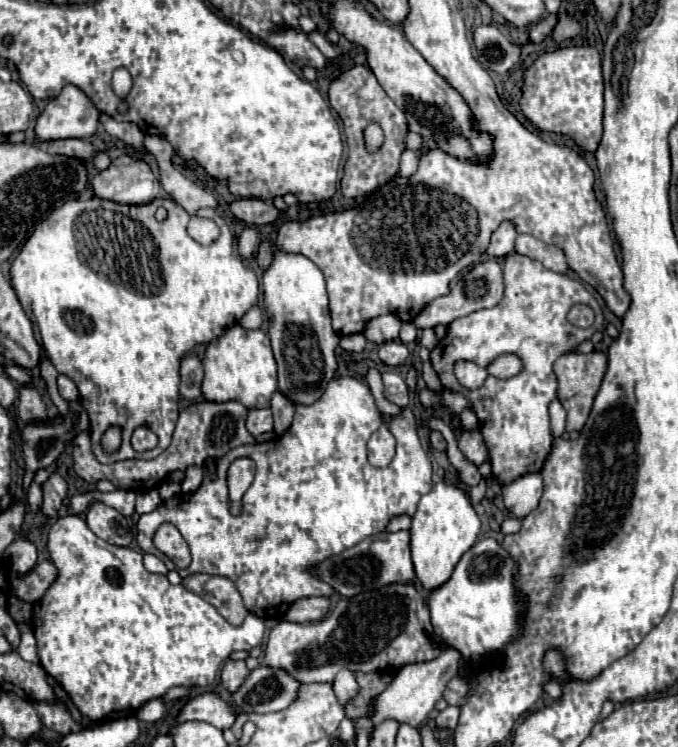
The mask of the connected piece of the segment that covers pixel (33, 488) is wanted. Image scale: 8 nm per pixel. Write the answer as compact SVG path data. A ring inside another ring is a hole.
M32 483L28 489L28 505L32 513L36 513L42 505L42 487L38 483Z

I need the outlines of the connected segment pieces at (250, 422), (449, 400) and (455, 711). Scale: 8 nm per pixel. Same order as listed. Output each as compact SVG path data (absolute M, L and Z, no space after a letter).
M252 409L246 419L246 429L254 437L260 437L262 433L272 431L272 411L270 409Z
M444 391L444 403L456 413L456 415L460 415L464 409L468 409L470 407L470 401L468 401L468 397L464 397L464 395L460 395L460 393L454 393L454 391Z
M450 705L450 707L446 707L446 709L436 717L436 723L438 723L438 727L454 729L456 723L458 723L458 715L460 715L460 707Z

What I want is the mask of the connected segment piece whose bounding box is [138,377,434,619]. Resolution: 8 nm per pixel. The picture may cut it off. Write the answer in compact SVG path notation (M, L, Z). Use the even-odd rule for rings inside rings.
M338 377L338 379L332 379L332 381L328 383L322 399L320 399L318 403L314 403L314 407L296 407L294 421L292 421L290 429L288 429L284 435L280 435L280 437L276 437L276 439L272 439L272 441L268 441L268 443L254 443L254 445L250 445L250 447L236 447L234 451L228 451L224 457L220 457L220 459L216 461L216 475L214 475L212 481L202 483L200 489L194 491L194 493L190 493L188 497L186 497L186 493L178 493L178 495L174 495L174 497L170 497L170 499L166 499L166 501L162 501L152 513L142 515L140 521L138 521L138 545L140 545L140 549L142 549L144 553L152 553L152 555L160 557L160 559L166 563L168 569L176 569L176 567L172 565L172 561L166 559L166 557L164 557L158 549L154 549L154 545L152 545L152 535L154 535L154 531L156 531L162 523L172 523L172 525L176 525L178 531L182 533L182 537L186 539L186 543L188 543L188 547L190 547L190 553L192 553L192 563L190 563L190 567L186 567L186 569L176 569L176 571L180 573L180 577L186 577L186 575L192 575L192 573L208 573L208 575L224 575L224 577L230 577L230 579L236 583L236 587L238 587L238 591L240 591L240 595L242 595L242 599L244 599L246 609L248 609L250 613L262 617L262 619L272 619L272 617L278 619L278 617L284 617L286 609L288 609L294 601L304 599L304 597L332 597L334 589L332 589L332 587L326 587L326 583L318 583L318 579L314 579L314 577L310 575L310 571L308 571L310 565L320 563L322 559L326 559L326 557L330 557L330 555L342 553L342 551L348 549L348 547L354 547L358 541L366 539L368 535L374 535L374 533L384 531L384 527L390 523L390 519L394 519L394 517L398 517L398 515L408 515L408 517L412 517L412 515L416 513L416 505L418 505L420 497L426 495L426 493L434 487L434 483L432 483L432 463L430 463L430 457L428 457L428 453L424 451L424 447L422 447L422 443L420 443L418 423L416 423L416 417L414 417L414 413L412 413L410 407L402 407L398 415L394 415L394 417L388 419L388 429L390 429L390 433L396 437L396 455L394 455L392 463L390 463L388 467L382 467L382 469L372 467L372 465L368 463L366 443L368 443L370 435L372 435L382 423L386 423L386 419L384 419L384 415L378 411L376 399L374 399L370 387L368 387L364 381L358 381L358 379L354 379L354 377ZM242 457L248 457L248 459L252 459L252 461L256 463L256 475L254 475L254 481L252 481L250 489L244 493L244 499L242 499L242 515L232 517L230 511L228 511L226 471L228 471L228 467L230 467L232 461L242 459Z

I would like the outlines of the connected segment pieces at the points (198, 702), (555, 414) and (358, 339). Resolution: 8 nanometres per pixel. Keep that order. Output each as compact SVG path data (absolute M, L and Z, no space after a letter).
M202 693L186 703L186 707L180 711L178 721L206 721L218 729L230 729L236 721L236 709L234 705L226 703L216 693Z
M554 399L552 403L550 403L550 421L552 421L552 433L554 433L554 437L560 437L562 433L564 433L564 423L566 423L566 411L564 411L564 407L560 405L560 401L558 399Z
M348 335L348 337L340 337L340 347L344 351L354 351L360 353L366 347L366 339L364 335Z

